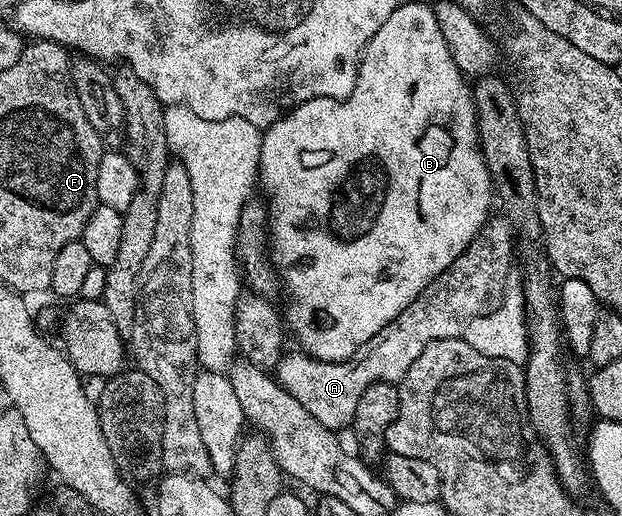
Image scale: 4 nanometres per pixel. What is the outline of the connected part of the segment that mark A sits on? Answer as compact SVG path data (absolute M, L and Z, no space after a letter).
M501 215L492 216L481 227L473 243L469 243L469 247L465 247L465 251L461 251L461 255L453 259L451 266L441 275L437 275L437 279L433 279L433 283L429 283L429 287L425 287L425 291L421 291L421 295L417 295L417 299L413 299L413 303L409 303L409 307L405 307L405 311L401 311L401 315L397 315L397 319L389 323L389 327L373 335L373 339L369 339L369 343L365 343L365 347L356 351L349 360L322 361L302 351L287 351L279 358L273 376L285 391L289 391L289 395L297 399L297 403L301 403L301 407L305 407L305 411L309 411L309 415L313 415L313 419L317 419L317 423L332 431L340 431L339 429L345 428L346 425L348 428L355 420L357 402L361 400L361 395L365 395L369 386L378 381L399 382L405 371L413 367L413 359L417 359L417 355L421 355L421 351L425 351L429 343L437 339L460 336L473 318L482 317L489 307L500 300L511 273L511 261L513 265L511 225Z

